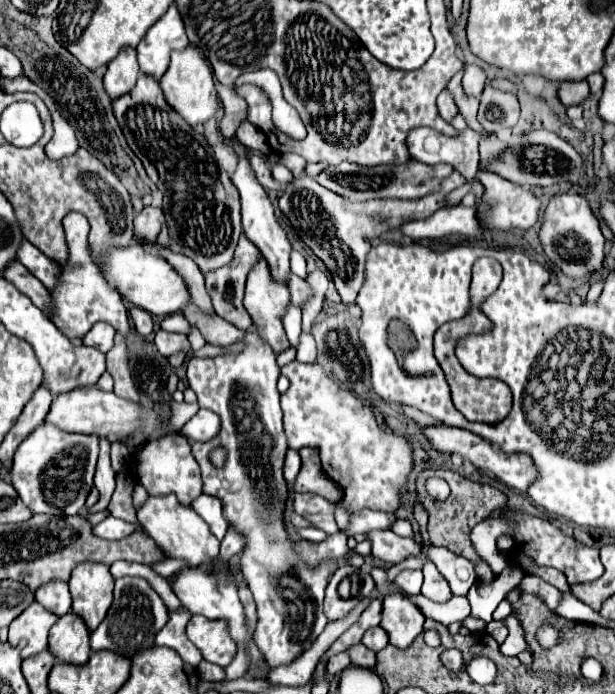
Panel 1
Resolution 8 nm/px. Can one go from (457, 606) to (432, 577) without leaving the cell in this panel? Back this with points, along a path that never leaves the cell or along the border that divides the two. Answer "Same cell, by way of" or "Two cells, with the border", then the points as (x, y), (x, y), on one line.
Two cells, with the border (420, 593), (423, 594), (423, 596), (429, 598), (429, 600), (438, 603), (445, 603), (446, 601), (450, 600), (450, 597), (453, 597), (454, 595)

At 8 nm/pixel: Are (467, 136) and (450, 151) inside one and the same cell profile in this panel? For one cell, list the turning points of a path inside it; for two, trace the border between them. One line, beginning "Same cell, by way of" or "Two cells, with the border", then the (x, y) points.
Same cell, by way of (457, 142)

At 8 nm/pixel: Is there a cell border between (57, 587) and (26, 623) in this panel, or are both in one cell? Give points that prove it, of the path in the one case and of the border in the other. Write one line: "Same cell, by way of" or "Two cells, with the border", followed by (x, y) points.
Two cells, with the border (36, 601), (39, 604), (42, 604), (42, 607), (47, 608), (47, 610), (50, 610), (51, 612), (53, 612), (53, 614), (56, 614), (60, 617)

